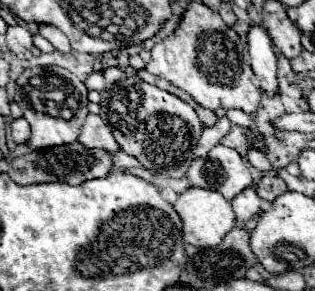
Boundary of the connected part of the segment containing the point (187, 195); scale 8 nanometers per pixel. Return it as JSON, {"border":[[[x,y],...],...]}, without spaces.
{"border":[[[190,187],[190,189],[186,189],[178,197],[178,201],[174,203],[174,209],[178,211],[178,215],[180,215],[182,223],[184,223],[184,229],[182,229],[184,241],[190,243],[190,245],[194,245],[194,247],[198,247],[198,249],[216,247],[218,243],[222,243],[224,235],[236,225],[230,201],[226,201],[218,191]]]}

